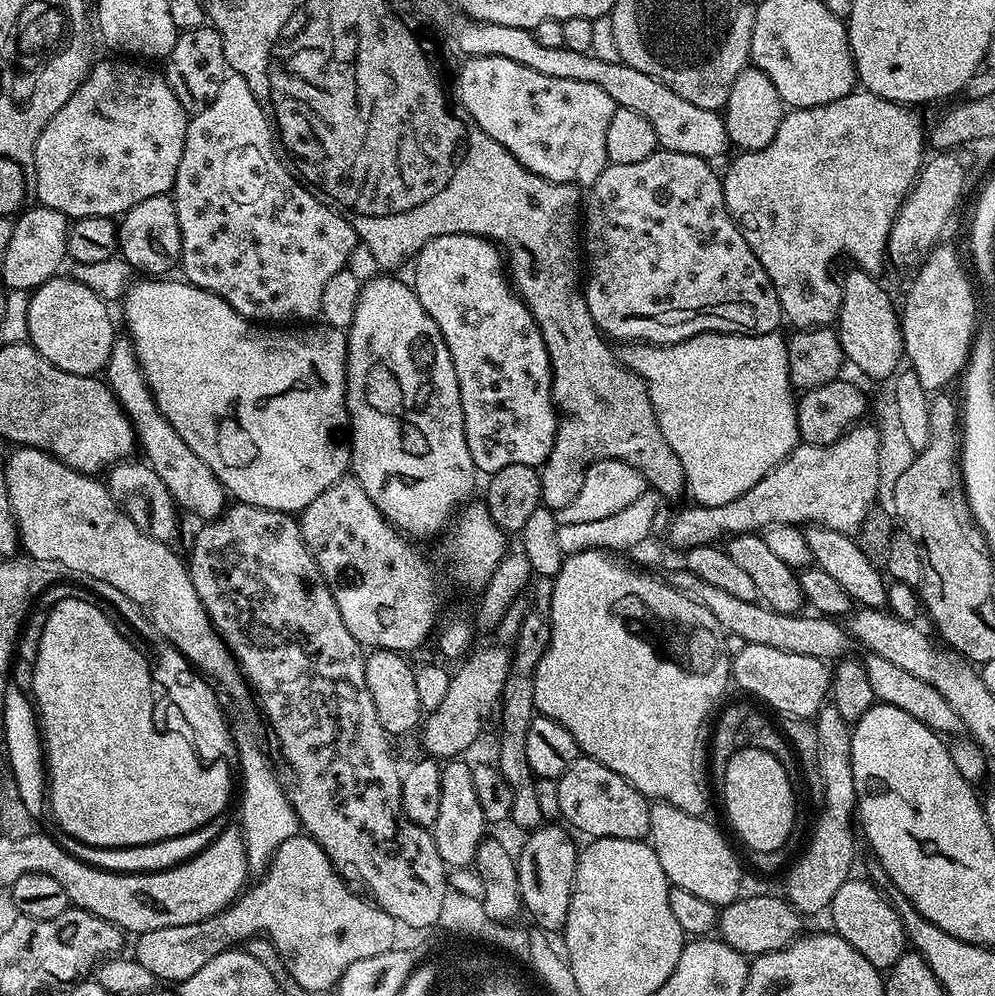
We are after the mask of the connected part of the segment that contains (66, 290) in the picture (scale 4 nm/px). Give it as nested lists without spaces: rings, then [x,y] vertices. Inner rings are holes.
[[[57,274],[28,296],[27,343],[58,370],[79,376],[96,376],[108,367],[110,350],[118,339],[112,329],[109,305],[94,290],[82,286],[71,275]]]

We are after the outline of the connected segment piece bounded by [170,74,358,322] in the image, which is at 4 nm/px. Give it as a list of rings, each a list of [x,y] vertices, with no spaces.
[[[235,74],[225,75],[214,102],[207,104],[189,119],[186,142],[182,146],[182,162],[178,162],[178,174],[176,181],[172,183],[170,195],[178,214],[178,230],[182,230],[182,254],[179,267],[184,268],[183,279],[202,290],[210,290],[210,294],[218,294],[218,298],[230,302],[230,306],[234,306],[234,310],[238,310],[238,314],[242,314],[250,322],[311,321],[308,319],[312,315],[315,317],[320,311],[322,290],[326,290],[326,282],[330,282],[334,274],[349,267],[348,259],[351,258],[352,251],[358,248],[356,231],[337,212],[318,202],[312,191],[297,180],[286,167],[283,159],[278,155],[278,148],[274,143],[274,128],[269,117],[264,115],[262,106],[258,98],[254,98],[250,86],[246,86],[246,78]]]

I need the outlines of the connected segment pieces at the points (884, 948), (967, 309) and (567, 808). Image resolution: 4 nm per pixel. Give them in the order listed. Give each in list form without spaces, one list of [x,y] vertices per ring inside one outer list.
[[[850,878],[842,886],[838,886],[838,894],[834,894],[830,905],[832,912],[832,924],[836,935],[841,936],[866,962],[873,964],[875,968],[887,970],[894,967],[898,958],[906,951],[906,937],[904,927],[898,918],[898,914],[892,908],[891,899],[883,896],[881,889],[873,884],[871,879],[856,880]]]
[[[941,242],[928,253],[928,257],[924,259],[924,263],[919,265],[919,268],[915,271],[917,272],[916,277],[912,280],[912,285],[908,288],[908,293],[904,296],[904,308],[902,304],[902,311],[900,312],[900,329],[902,330],[902,338],[904,339],[904,355],[906,357],[907,367],[913,368],[914,371],[918,374],[918,382],[922,382],[924,389],[928,391],[929,394],[939,393],[941,390],[947,389],[944,388],[952,379],[959,377],[961,373],[965,371],[966,365],[969,361],[969,353],[972,350],[973,346],[973,337],[977,332],[978,325],[978,296],[972,293],[972,284],[973,281],[970,279],[968,281],[968,276],[964,273],[964,268],[960,265],[960,256],[951,248],[947,242]]]
[[[581,755],[579,760],[555,781],[560,816],[568,819],[577,833],[585,832],[588,838],[626,838],[647,841],[650,836],[650,810],[652,804],[622,774],[614,774],[610,766],[602,766],[594,758]]]

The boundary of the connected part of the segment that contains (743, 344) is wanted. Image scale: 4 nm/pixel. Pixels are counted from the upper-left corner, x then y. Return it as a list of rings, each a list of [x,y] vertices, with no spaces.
[[[779,331],[757,336],[734,332],[707,332],[677,344],[654,345],[628,342],[621,347],[624,349],[619,349],[620,363],[630,371],[637,372],[646,382],[650,402],[656,411],[658,426],[662,426],[662,434],[666,434],[666,442],[670,442],[674,454],[678,454],[678,462],[682,462],[687,495],[689,497],[692,495],[696,499],[693,501],[697,505],[709,508],[710,506],[722,506],[726,502],[734,502],[734,498],[738,498],[738,494],[746,494],[746,490],[750,490],[750,486],[754,486],[754,482],[758,482],[771,468],[781,464],[788,457],[789,452],[801,443],[798,418],[796,417],[798,396],[788,373],[788,342],[783,335],[781,337],[780,335]]]

